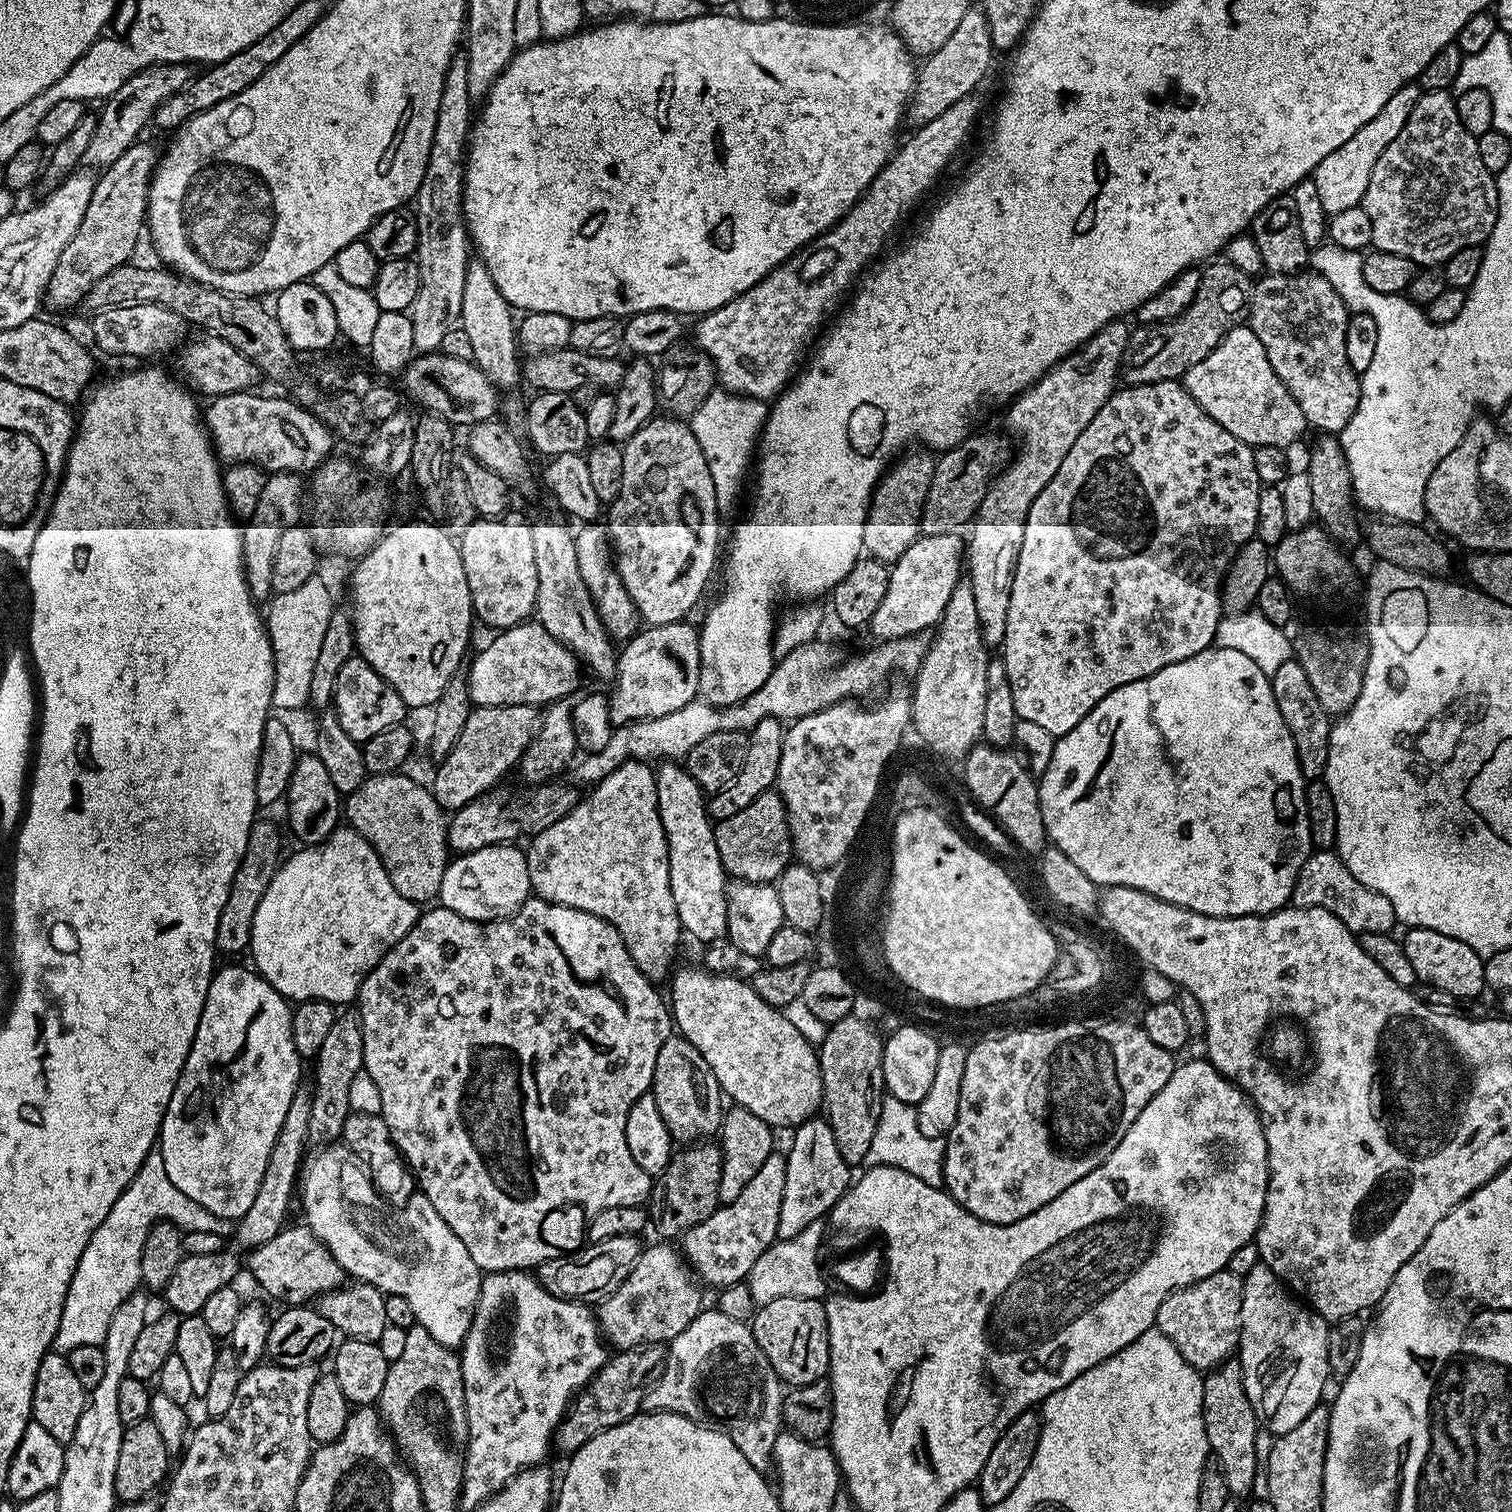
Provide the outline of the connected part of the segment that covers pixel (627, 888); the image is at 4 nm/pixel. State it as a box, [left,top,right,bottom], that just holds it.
[526,760,682,982]

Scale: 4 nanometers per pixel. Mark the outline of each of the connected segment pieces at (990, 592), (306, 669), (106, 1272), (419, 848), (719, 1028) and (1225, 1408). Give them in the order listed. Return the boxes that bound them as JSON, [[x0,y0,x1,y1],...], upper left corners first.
[[966,319,1130,646],[266,575,334,712],[52,1151,237,1354],[342,772,450,906],[670,966,824,1129],[1200,1358,1260,1497]]

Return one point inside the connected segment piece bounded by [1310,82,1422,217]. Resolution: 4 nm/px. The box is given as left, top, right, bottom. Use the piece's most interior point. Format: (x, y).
(1342, 177)

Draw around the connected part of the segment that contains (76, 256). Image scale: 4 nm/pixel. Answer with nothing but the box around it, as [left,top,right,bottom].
[43,144,158,312]

